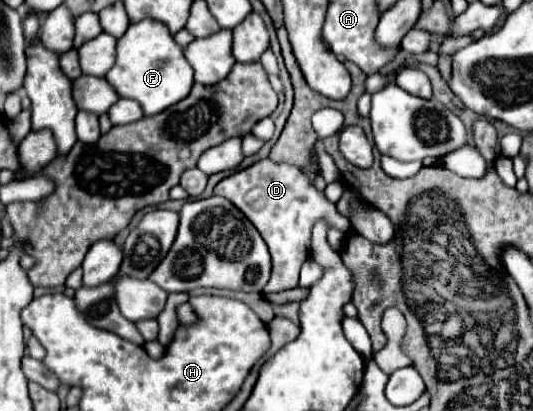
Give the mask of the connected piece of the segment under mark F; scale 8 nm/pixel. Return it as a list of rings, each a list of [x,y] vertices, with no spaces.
[[[152,19],[132,23],[118,39],[116,65],[106,73],[106,77],[120,97],[138,101],[146,117],[160,113],[176,101],[182,101],[194,83],[192,67],[184,57],[184,47],[176,45],[174,35],[168,33],[164,23]]]

